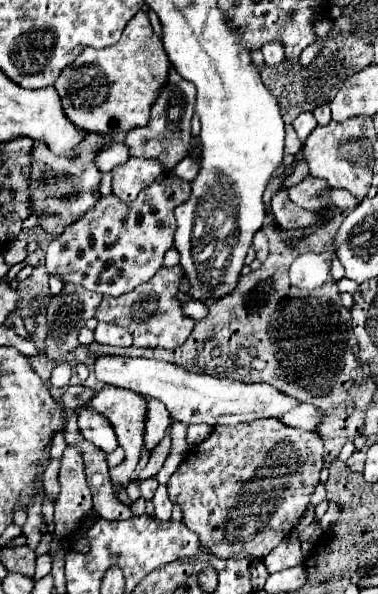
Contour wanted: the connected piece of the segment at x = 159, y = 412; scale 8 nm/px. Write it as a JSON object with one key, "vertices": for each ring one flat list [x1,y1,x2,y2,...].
{"vertices":[[147,398,147,402,149,402,149,408,147,408,147,420,145,420,145,424,147,424,145,452,151,454,159,446,159,442,165,438,165,432,171,424,171,418,159,400]]}

